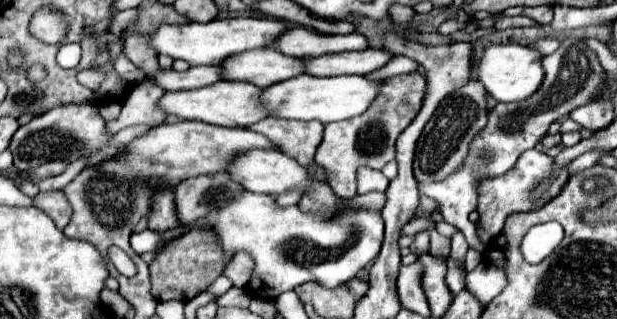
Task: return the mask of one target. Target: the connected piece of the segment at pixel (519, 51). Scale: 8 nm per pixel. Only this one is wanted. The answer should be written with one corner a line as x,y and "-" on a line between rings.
491,44
483,50
483,56
475,64
477,80
485,86
487,94
491,94
497,102
519,102
529,98
543,80
541,54
527,46
519,44

